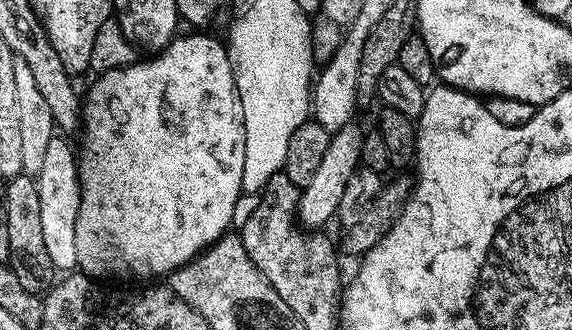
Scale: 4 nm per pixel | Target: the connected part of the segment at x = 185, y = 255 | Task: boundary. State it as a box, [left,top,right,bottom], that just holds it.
[76,31,246,279]

